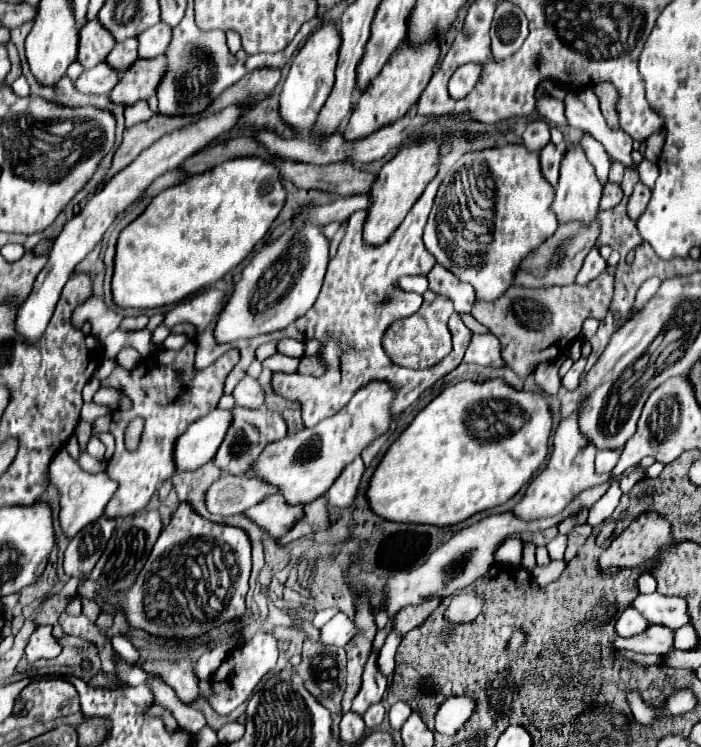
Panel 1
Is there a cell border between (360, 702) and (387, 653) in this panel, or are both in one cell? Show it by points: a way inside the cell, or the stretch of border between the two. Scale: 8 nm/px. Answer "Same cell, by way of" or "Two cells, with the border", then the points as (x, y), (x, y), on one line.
Two cells, with the border (379, 651), (379, 656), (377, 659), (378, 668), (380, 669), (380, 672), (383, 672), (385, 674), (385, 677), (387, 677)

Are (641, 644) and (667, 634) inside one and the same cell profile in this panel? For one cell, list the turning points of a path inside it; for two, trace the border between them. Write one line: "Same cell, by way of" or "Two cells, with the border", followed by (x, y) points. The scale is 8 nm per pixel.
Same cell, by way of (654, 641)

